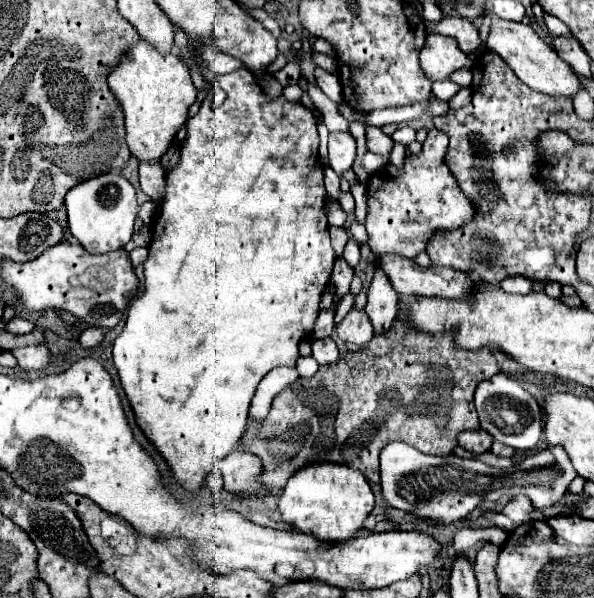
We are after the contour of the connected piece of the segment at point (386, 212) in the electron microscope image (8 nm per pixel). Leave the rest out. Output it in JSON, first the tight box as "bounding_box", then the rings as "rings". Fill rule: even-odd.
{"bounding_box":[368,130,474,260],"rings":[[[430,130],[424,140],[422,154],[408,154],[404,168],[398,170],[392,164],[386,164],[382,170],[370,176],[368,180],[368,246],[378,254],[398,254],[414,260],[420,252],[426,250],[428,240],[438,232],[458,230],[474,218],[472,202],[464,196],[456,178],[444,164],[446,154],[446,134],[440,130]]]}

